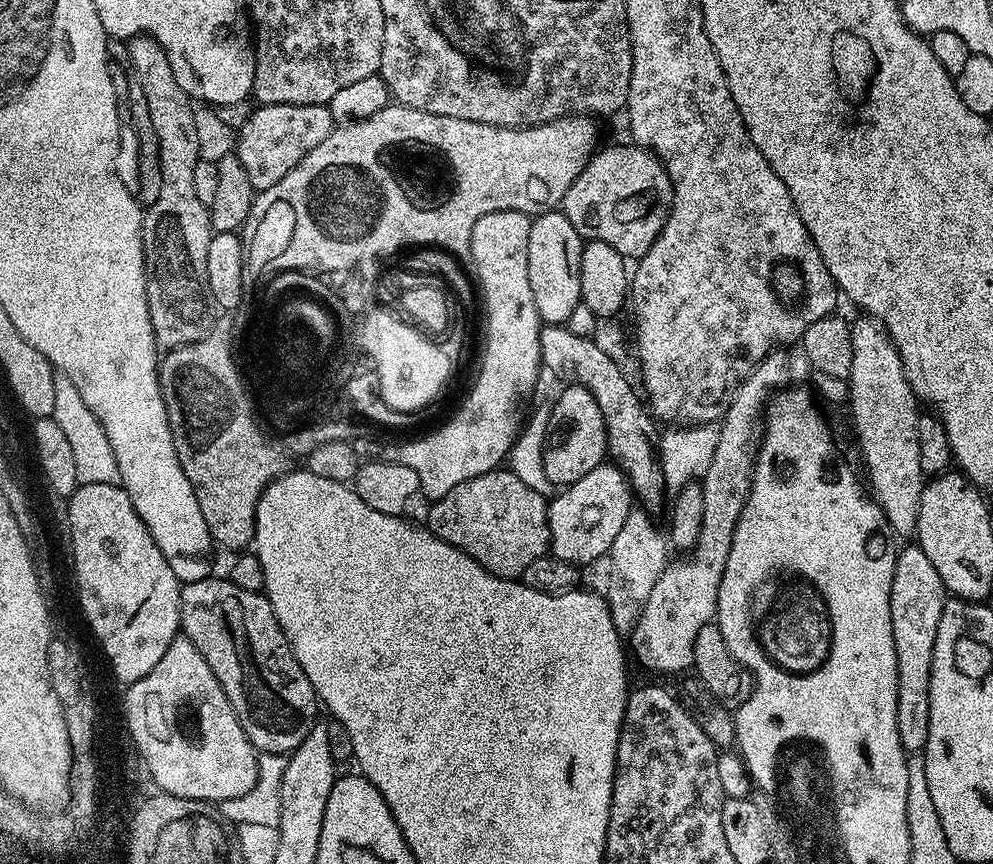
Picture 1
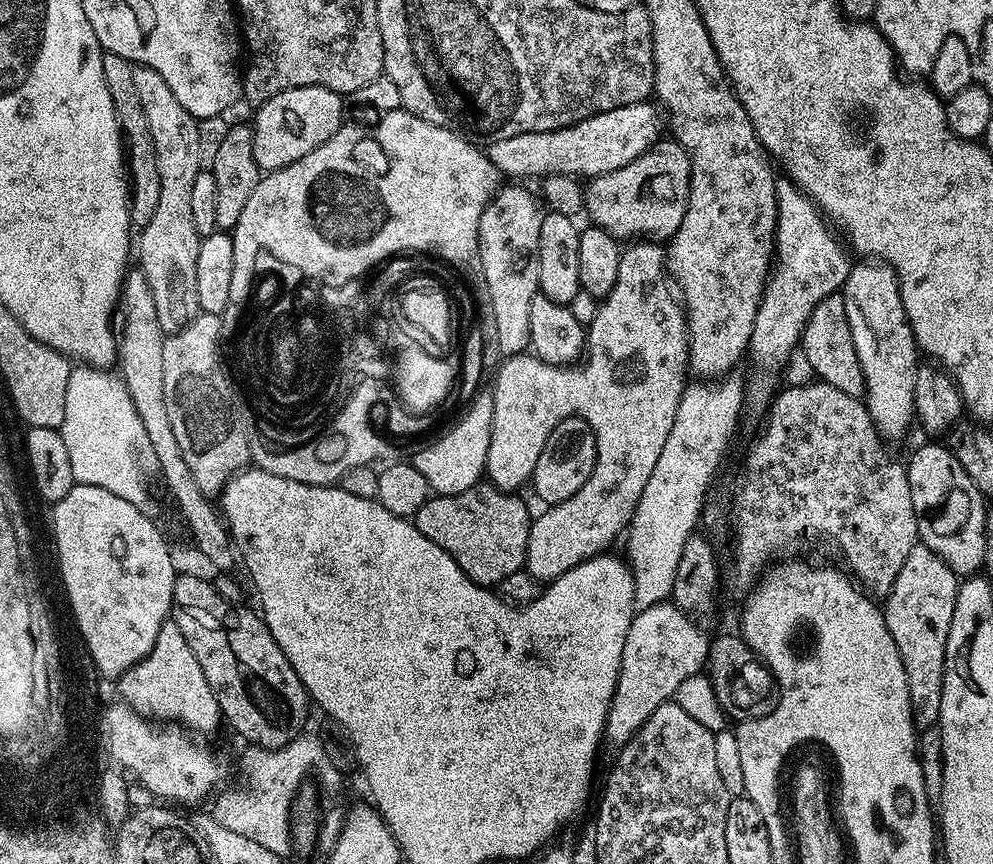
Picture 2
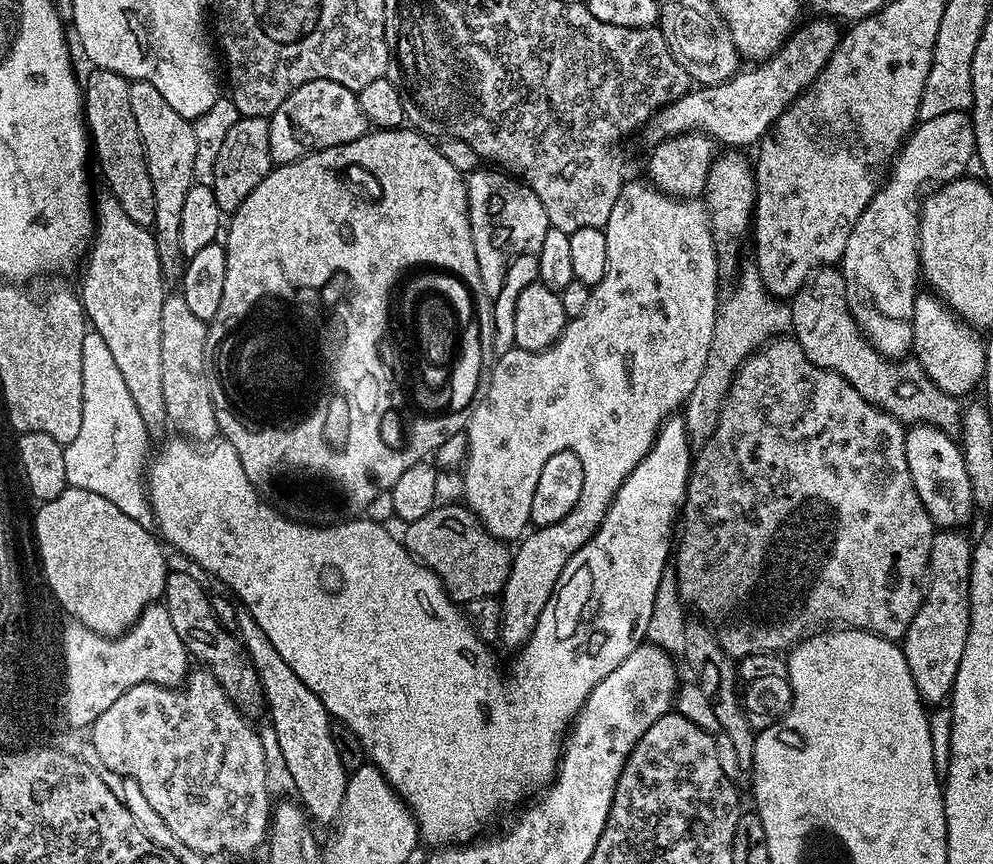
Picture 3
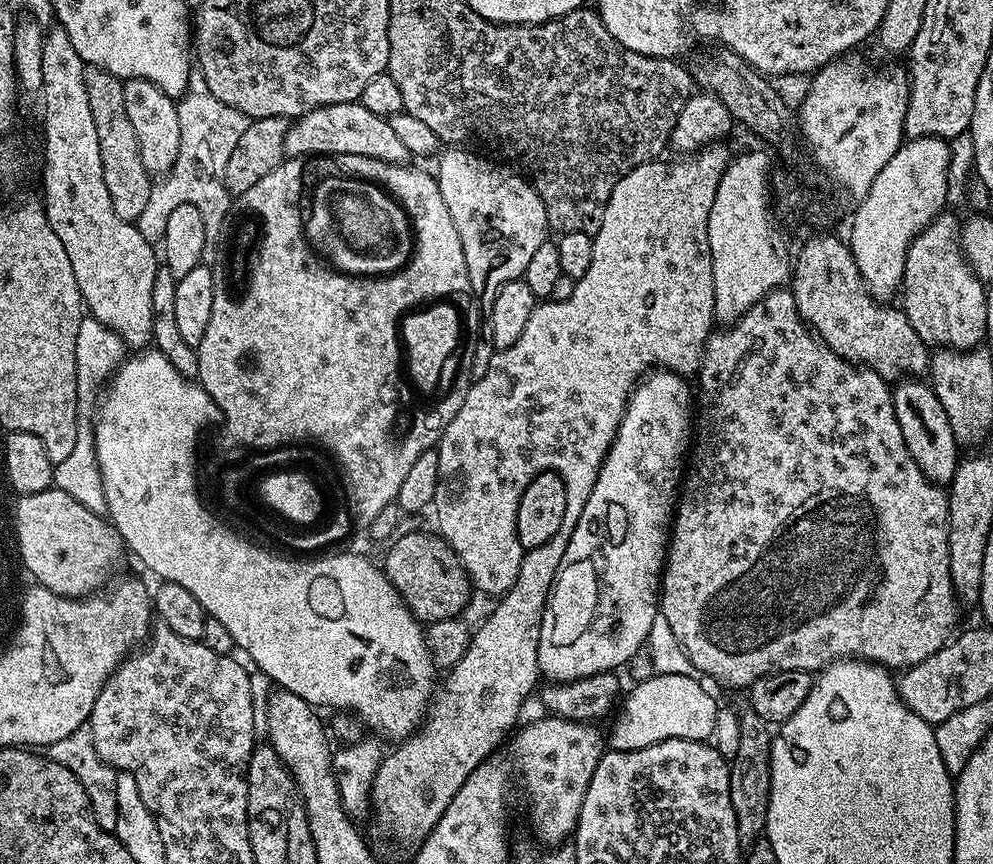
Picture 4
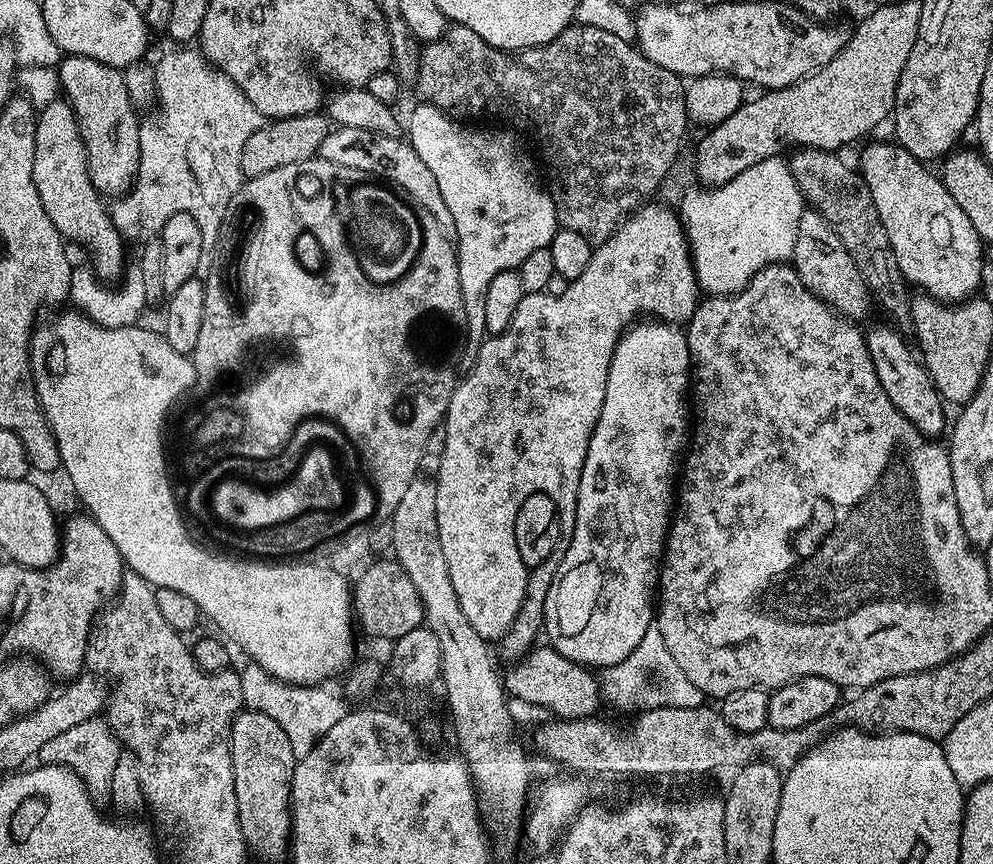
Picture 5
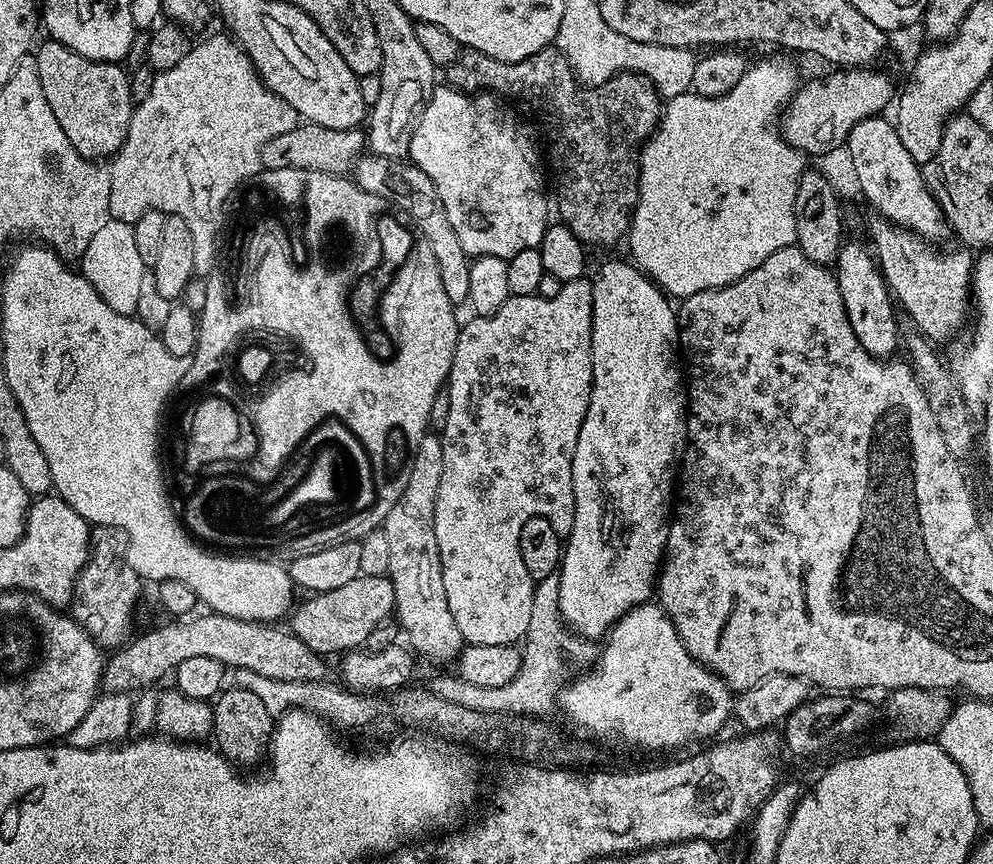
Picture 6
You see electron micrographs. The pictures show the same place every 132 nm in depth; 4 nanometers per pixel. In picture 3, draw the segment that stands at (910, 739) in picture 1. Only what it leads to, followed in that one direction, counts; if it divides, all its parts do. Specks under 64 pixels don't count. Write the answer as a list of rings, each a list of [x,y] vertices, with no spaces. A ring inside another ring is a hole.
[[[960,530],[933,531],[924,601],[905,630],[902,641],[914,686],[928,706],[943,705],[951,697],[958,662],[962,662],[962,650],[970,630],[970,570],[974,544],[962,533]]]

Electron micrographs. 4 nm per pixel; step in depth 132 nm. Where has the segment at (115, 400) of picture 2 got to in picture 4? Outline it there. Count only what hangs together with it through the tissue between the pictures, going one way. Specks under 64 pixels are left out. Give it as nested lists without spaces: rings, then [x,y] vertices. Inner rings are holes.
[[[85,315],[84,321],[78,326],[78,342],[74,342],[74,358],[76,359],[76,399],[80,413],[78,426],[78,442],[74,442],[74,451],[55,467],[55,487],[61,488],[74,502],[82,502],[86,510],[104,516],[108,511],[106,506],[106,490],[102,490],[102,474],[98,470],[96,457],[96,434],[94,431],[94,409],[98,404],[100,383],[107,381],[112,373],[120,367],[126,356],[124,339],[114,330],[102,326],[93,316]]]

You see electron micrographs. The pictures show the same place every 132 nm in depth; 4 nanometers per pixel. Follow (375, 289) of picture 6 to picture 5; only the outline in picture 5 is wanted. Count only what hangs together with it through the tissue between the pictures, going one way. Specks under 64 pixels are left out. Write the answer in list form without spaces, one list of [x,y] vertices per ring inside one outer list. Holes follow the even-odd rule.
[[[364,184],[351,192],[346,220],[364,275],[373,284],[388,284],[401,277],[416,260],[420,251],[421,230],[417,213],[395,191],[377,185]]]

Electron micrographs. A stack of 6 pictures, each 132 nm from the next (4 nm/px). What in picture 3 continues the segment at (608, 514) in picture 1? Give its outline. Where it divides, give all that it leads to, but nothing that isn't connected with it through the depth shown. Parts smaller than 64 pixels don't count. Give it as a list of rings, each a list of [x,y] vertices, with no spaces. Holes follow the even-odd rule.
[[[629,179],[621,188],[618,198],[614,202],[614,210],[610,210],[610,218],[603,229],[606,234],[606,274],[602,274],[602,282],[591,285],[590,302],[586,302],[586,310],[582,310],[582,314],[571,317],[564,325],[564,333],[549,348],[544,348],[541,352],[527,352],[517,347],[501,351],[498,359],[491,365],[490,371],[487,373],[486,387],[483,389],[482,395],[472,405],[471,415],[468,416],[466,429],[468,453],[464,455],[462,465],[462,473],[464,472],[464,497],[462,500],[466,507],[476,515],[483,528],[494,526],[494,522],[504,522],[504,494],[520,494],[520,478],[538,478],[541,464],[554,458],[554,454],[576,452],[578,462],[582,462],[582,495],[578,497],[578,502],[574,502],[574,510],[570,510],[570,514],[566,514],[566,518],[562,518],[562,522],[554,522],[545,528],[529,531],[519,541],[520,549],[518,547],[515,549],[512,569],[506,578],[503,593],[499,597],[499,643],[523,646],[532,636],[532,631],[542,610],[546,610],[546,602],[550,602],[550,594],[554,594],[554,586],[558,582],[562,570],[566,570],[566,562],[570,562],[570,558],[574,558],[574,554],[578,550],[582,550],[582,546],[586,546],[586,542],[590,542],[590,538],[596,532],[596,525],[602,522],[602,518],[606,518],[606,510],[613,498],[616,497],[616,491],[620,489],[622,482],[626,482],[626,478],[632,473],[634,466],[638,466],[638,462],[644,460],[650,446],[656,441],[656,433],[664,427],[664,421],[669,416],[679,413],[687,404],[690,390],[694,390],[694,386],[698,386],[698,378],[702,378],[702,370],[706,367],[706,358],[710,354],[710,342],[714,338],[716,313],[721,296],[720,262],[716,258],[718,245],[712,237],[712,224],[708,221],[708,209],[699,199],[668,196],[659,188],[652,187],[651,183],[641,180]]]

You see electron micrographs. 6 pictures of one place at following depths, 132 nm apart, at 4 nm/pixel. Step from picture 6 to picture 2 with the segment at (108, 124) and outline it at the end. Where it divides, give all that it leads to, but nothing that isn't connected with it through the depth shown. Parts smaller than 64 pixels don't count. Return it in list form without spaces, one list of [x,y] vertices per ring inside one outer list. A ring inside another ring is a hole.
[[[104,52],[102,74],[106,78],[106,90],[114,102],[114,114],[120,124],[123,143],[126,145],[126,172],[130,177],[130,199],[128,202],[128,219],[133,229],[145,228],[154,210],[158,207],[162,182],[158,178],[158,154],[154,150],[154,138],[150,138],[150,122],[146,122],[146,110],[138,99],[138,90],[134,86],[134,66],[118,54]]]

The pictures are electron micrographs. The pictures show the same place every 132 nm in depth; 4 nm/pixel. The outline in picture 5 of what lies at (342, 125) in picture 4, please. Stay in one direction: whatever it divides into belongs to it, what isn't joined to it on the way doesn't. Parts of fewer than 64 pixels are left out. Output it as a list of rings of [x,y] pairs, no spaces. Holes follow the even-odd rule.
[[[336,126],[326,134],[326,138],[322,138],[318,156],[337,169],[338,167],[353,168],[356,172],[369,172],[372,176],[381,176],[381,181],[387,182],[393,189],[403,193],[420,212],[429,212],[434,222],[438,222],[442,234],[446,234],[448,240],[455,241],[454,217],[450,215],[450,209],[442,199],[442,190],[438,190],[438,181],[434,179],[434,174],[430,174],[426,162],[418,158],[418,154],[407,139]]]

